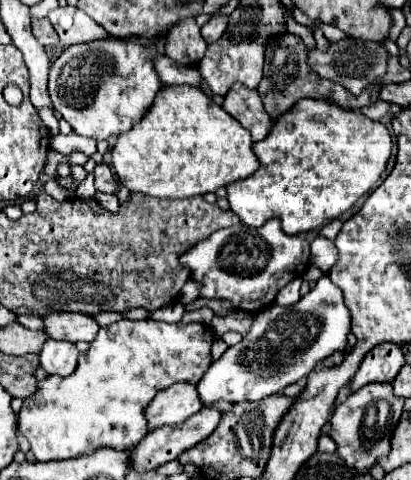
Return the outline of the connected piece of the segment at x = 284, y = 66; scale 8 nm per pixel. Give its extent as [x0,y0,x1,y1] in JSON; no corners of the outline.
[258,34,370,120]

